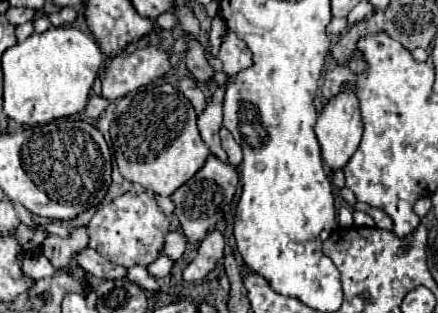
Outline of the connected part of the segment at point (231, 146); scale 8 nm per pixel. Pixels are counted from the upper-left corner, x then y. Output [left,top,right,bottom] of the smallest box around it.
[220,128,242,166]

